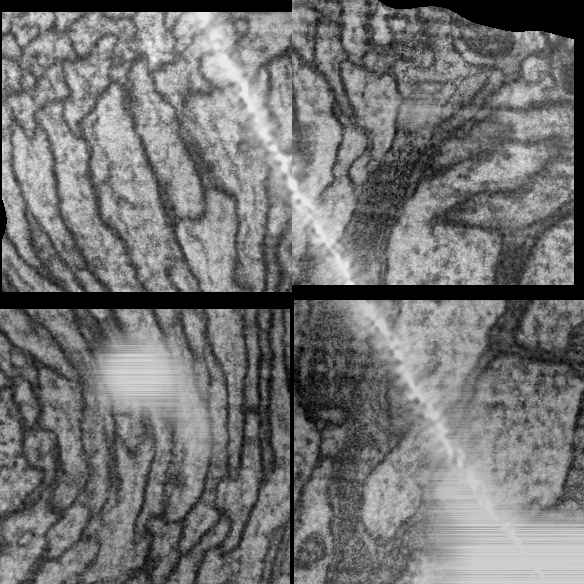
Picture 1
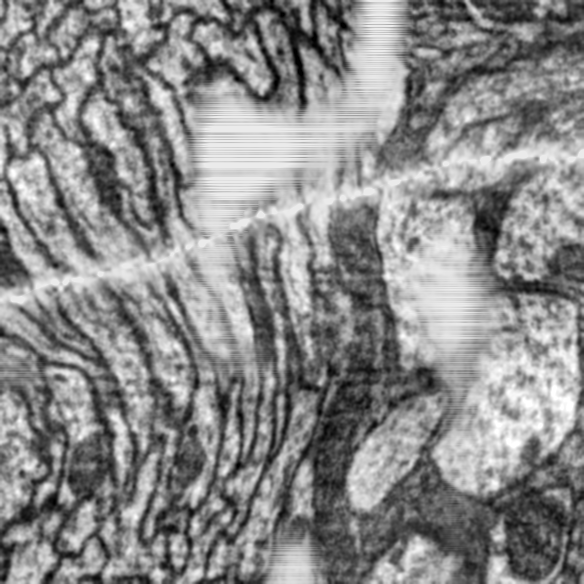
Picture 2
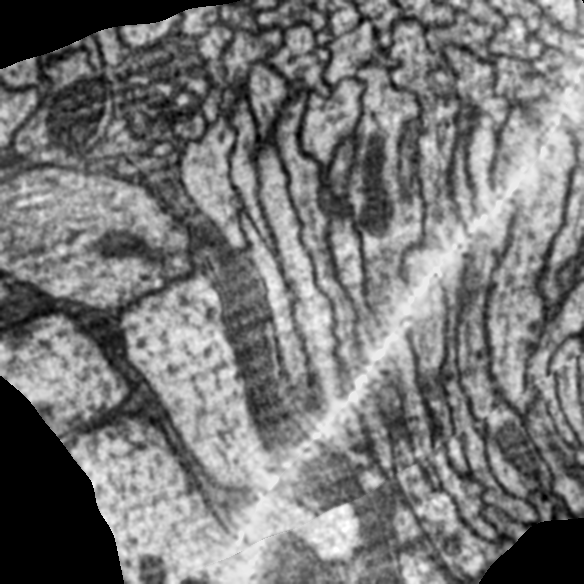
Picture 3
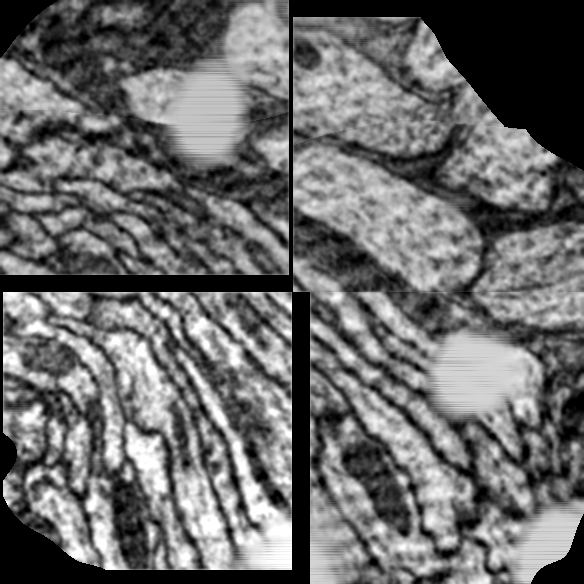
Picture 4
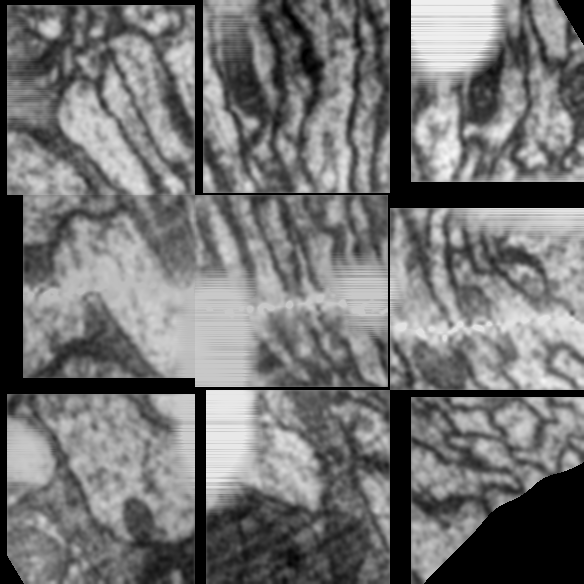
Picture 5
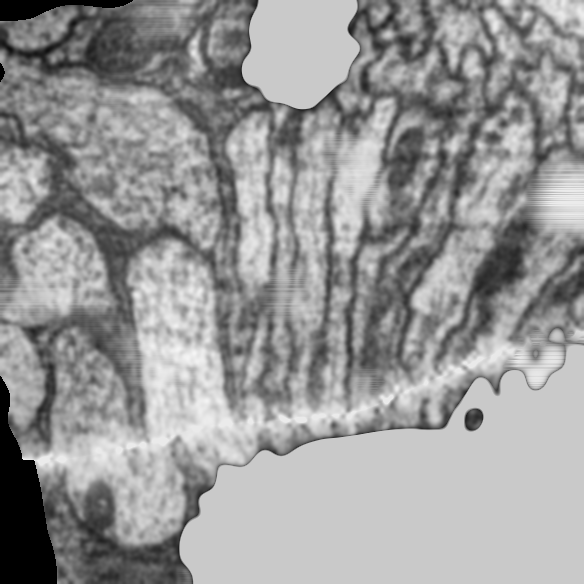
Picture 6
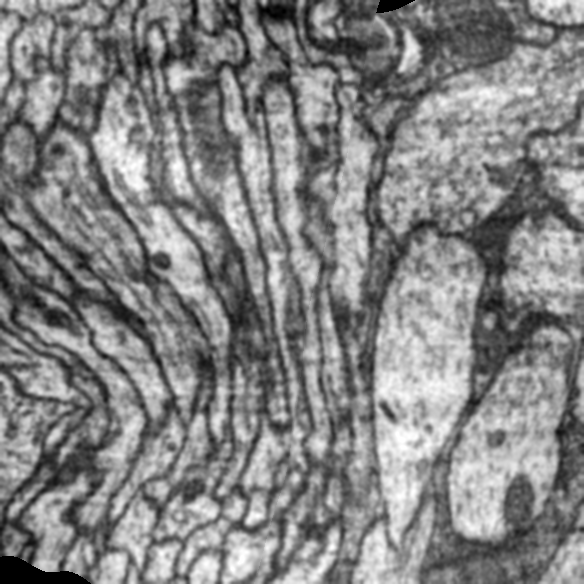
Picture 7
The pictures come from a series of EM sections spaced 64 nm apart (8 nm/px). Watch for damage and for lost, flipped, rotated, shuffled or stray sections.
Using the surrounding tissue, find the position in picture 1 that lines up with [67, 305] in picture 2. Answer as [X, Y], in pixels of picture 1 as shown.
[78, 320]

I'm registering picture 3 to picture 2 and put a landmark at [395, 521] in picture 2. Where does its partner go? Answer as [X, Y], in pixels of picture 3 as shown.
[306, 565]

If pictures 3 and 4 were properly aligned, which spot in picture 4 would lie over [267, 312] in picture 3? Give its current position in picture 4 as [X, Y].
[404, 310]

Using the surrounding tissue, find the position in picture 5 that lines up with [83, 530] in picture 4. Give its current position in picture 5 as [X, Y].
[532, 82]

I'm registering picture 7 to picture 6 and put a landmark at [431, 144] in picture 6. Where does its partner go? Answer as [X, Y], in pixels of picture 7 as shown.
[182, 102]

